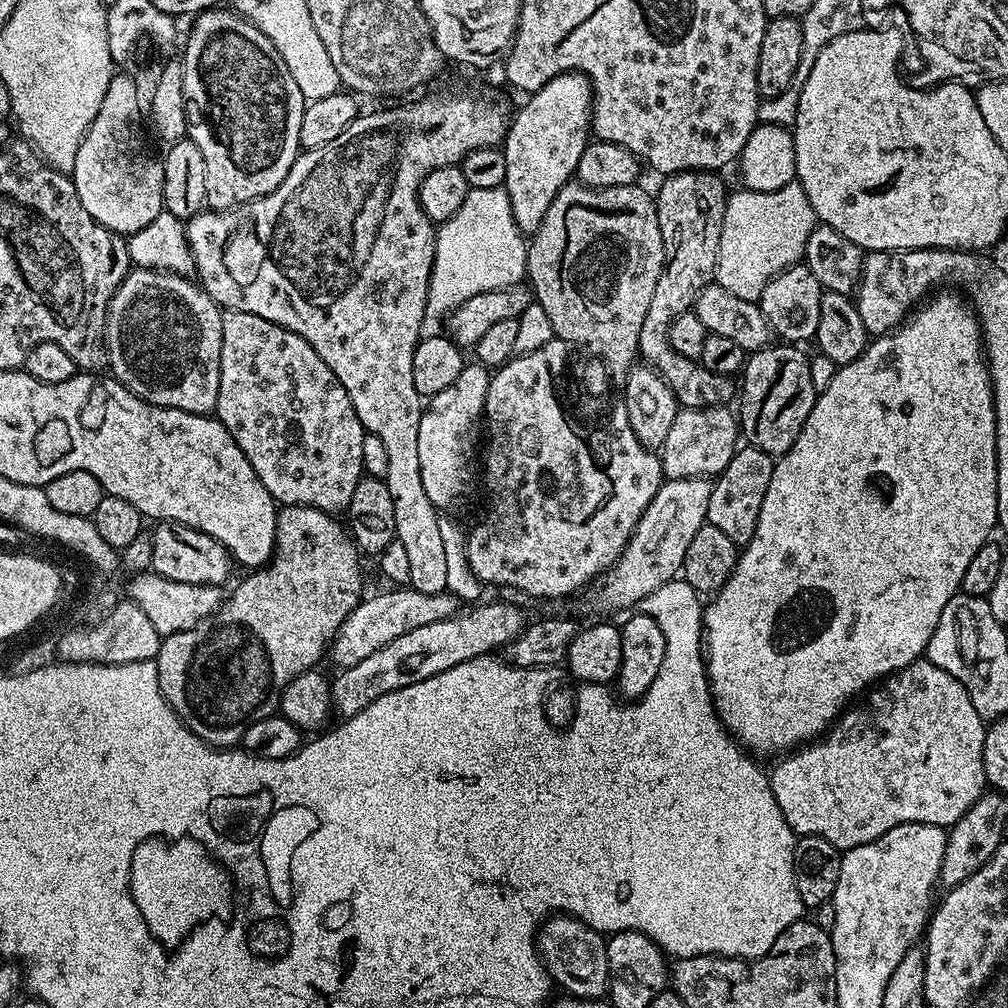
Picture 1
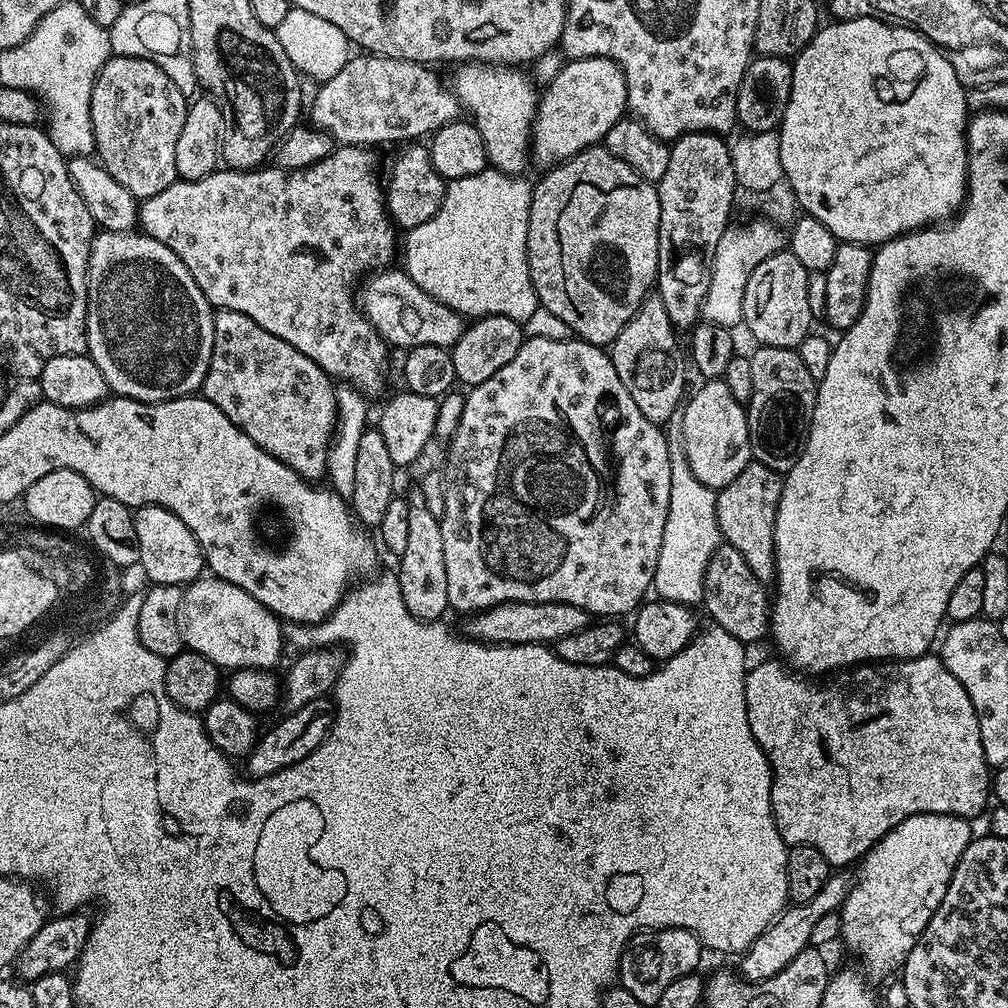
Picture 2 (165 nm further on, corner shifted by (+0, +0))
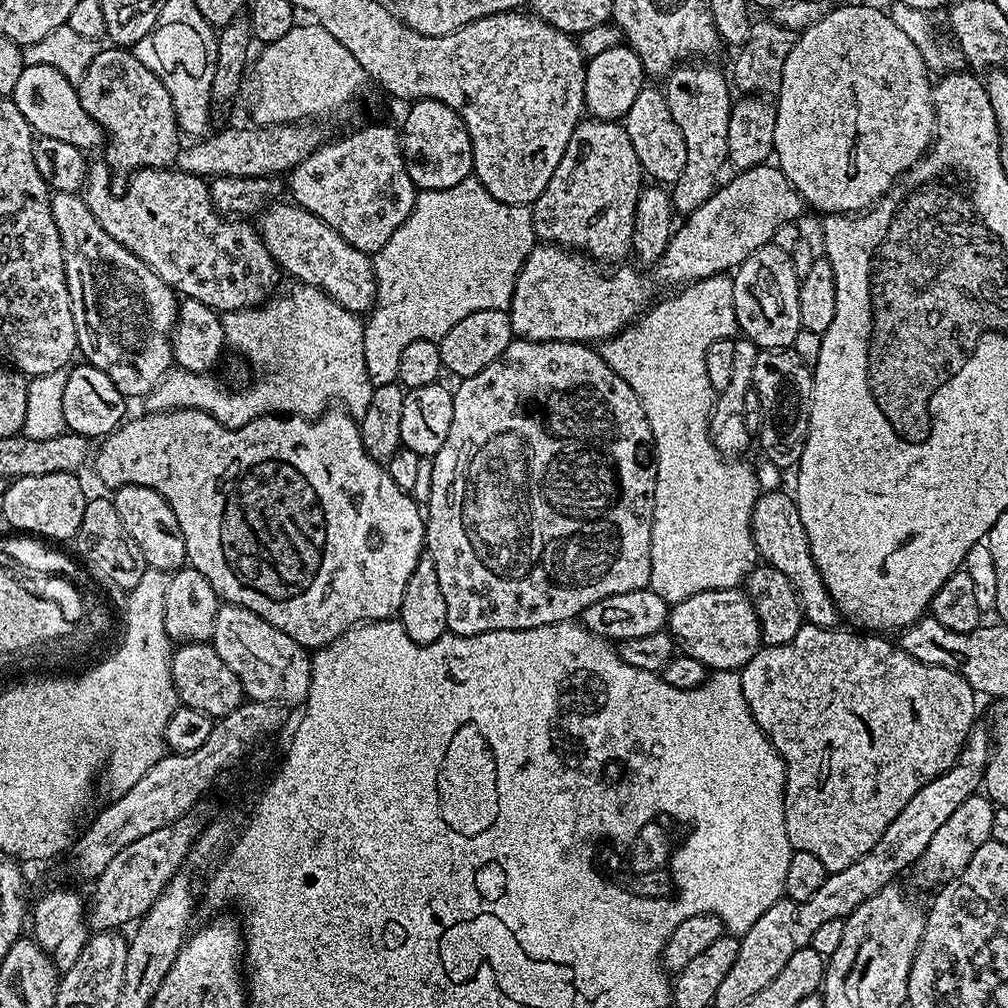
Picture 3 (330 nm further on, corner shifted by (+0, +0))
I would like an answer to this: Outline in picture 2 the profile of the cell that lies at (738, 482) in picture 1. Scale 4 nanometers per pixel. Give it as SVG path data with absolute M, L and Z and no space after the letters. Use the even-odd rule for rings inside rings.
M749 462L746 470L742 470L742 474L738 474L738 478L734 478L734 482L730 482L716 492L716 521L723 543L734 546L734 550L738 550L738 554L742 554L742 558L746 558L746 566L750 566L754 578L758 578L765 586L771 585L776 578L774 526L778 514L778 502L782 498L783 485L781 473L770 470L770 466Z

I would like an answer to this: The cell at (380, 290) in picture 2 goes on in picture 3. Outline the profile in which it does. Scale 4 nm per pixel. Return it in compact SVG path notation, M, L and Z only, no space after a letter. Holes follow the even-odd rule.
M273 202L259 213L260 240L274 258L281 273L289 272L293 281L321 288L338 306L364 314L376 303L376 269L371 255L346 242L338 230L326 226L322 218L311 216L295 202Z

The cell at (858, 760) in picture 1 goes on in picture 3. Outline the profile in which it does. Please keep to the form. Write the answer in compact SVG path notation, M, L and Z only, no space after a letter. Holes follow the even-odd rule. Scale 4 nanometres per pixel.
M805 623L804 627L794 634L790 642L782 646L762 646L746 662L744 668L739 669L742 682L742 694L746 698L746 706L750 706L750 714L754 722L758 722L760 729L767 734L776 752L784 759L784 817L786 818L786 834L790 838L793 849L806 854L814 854L814 858L822 861L828 872L846 870L846 866L854 866L858 858L862 858L886 834L886 826L898 818L902 806L922 790L934 778L938 778L946 770L956 765L962 746L976 720L976 700L978 694L954 670L946 670L942 666L930 666L926 662L918 662L918 658L910 658L906 650L900 648L899 643L890 641L880 634L861 634L856 630L840 632L836 628L819 628Z

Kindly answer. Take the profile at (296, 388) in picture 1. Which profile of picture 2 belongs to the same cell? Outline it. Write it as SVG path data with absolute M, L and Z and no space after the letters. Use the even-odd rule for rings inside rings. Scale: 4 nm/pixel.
M220 310L215 313L216 337L214 350L210 358L208 373L204 379L202 395L205 400L214 402L230 422L246 438L250 438L266 454L278 458L290 470L294 470L309 482L316 482L328 470L328 448L336 435L336 389L333 377L324 371L306 354L294 350L290 342L270 334L270 330L262 330L254 318L246 318L246 314L238 314L234 310Z

